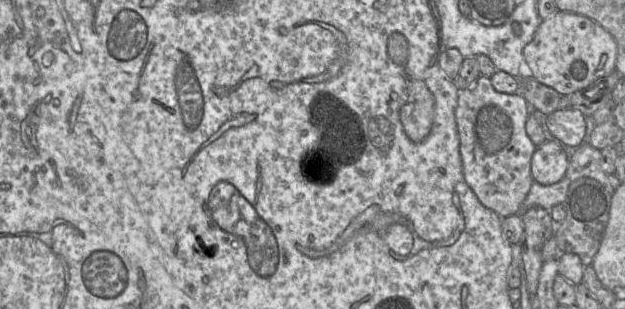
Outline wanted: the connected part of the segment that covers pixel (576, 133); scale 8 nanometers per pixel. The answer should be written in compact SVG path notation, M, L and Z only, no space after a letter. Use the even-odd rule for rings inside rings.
M568 108L556 110L545 117L545 124L553 136L568 150L574 150L584 142L586 120L579 110Z

